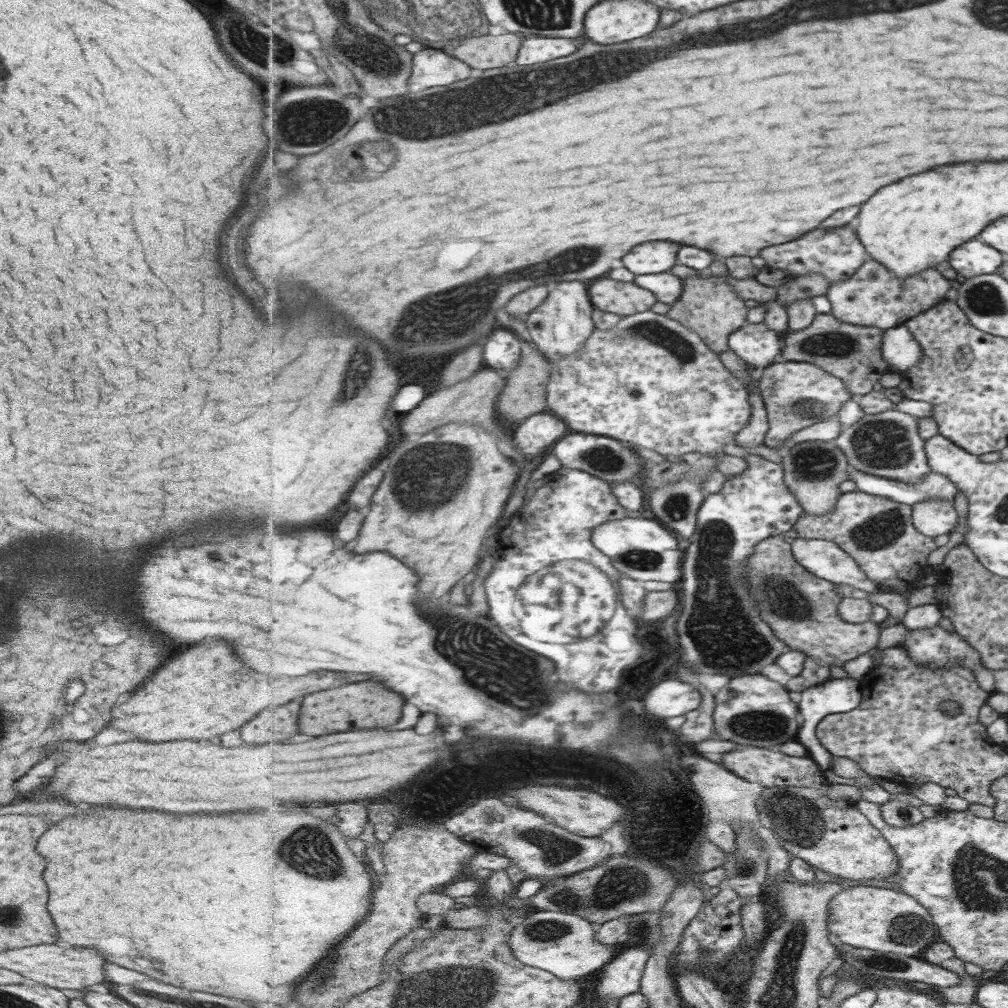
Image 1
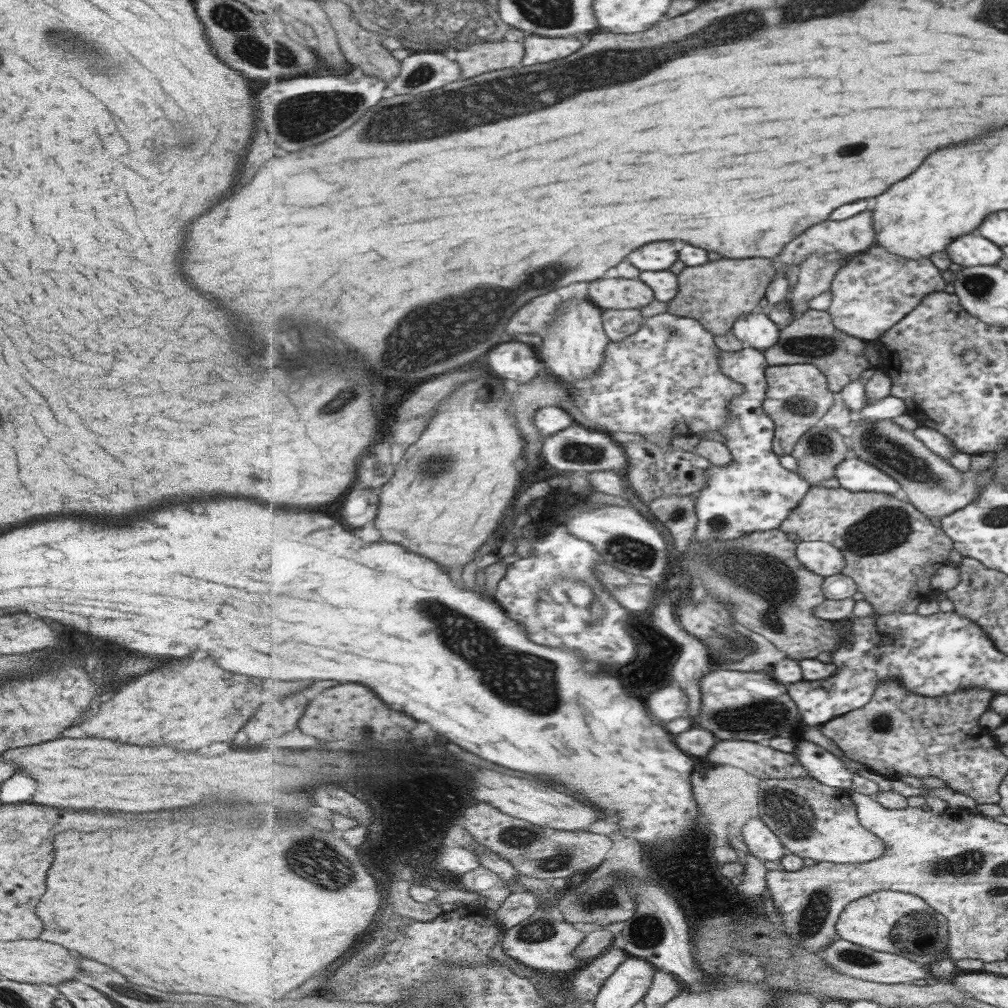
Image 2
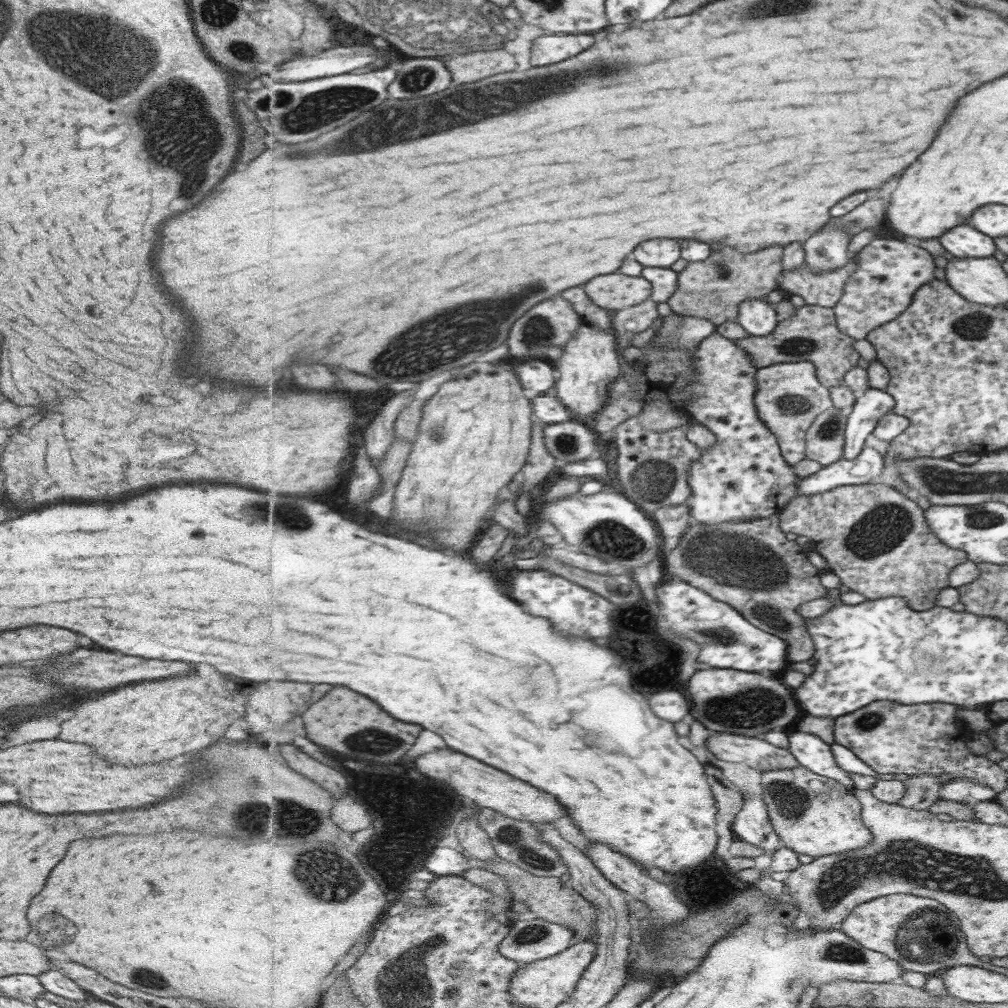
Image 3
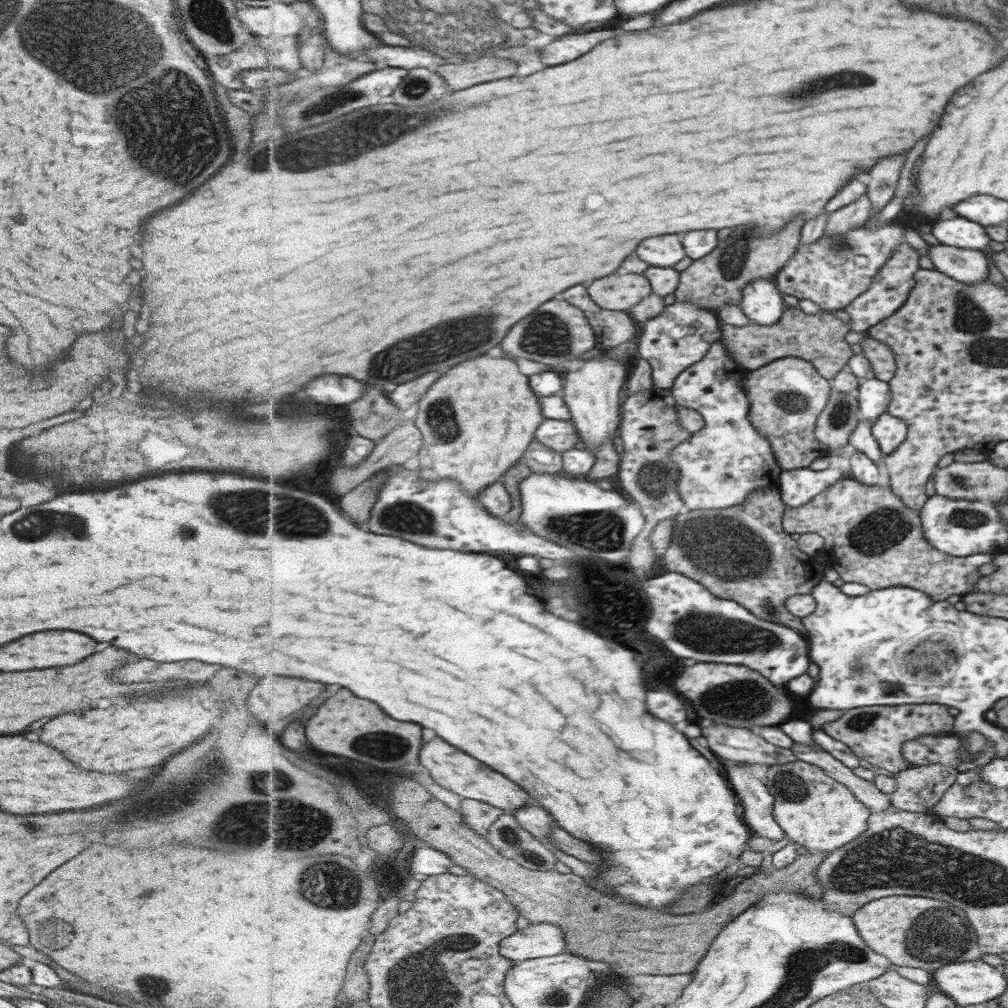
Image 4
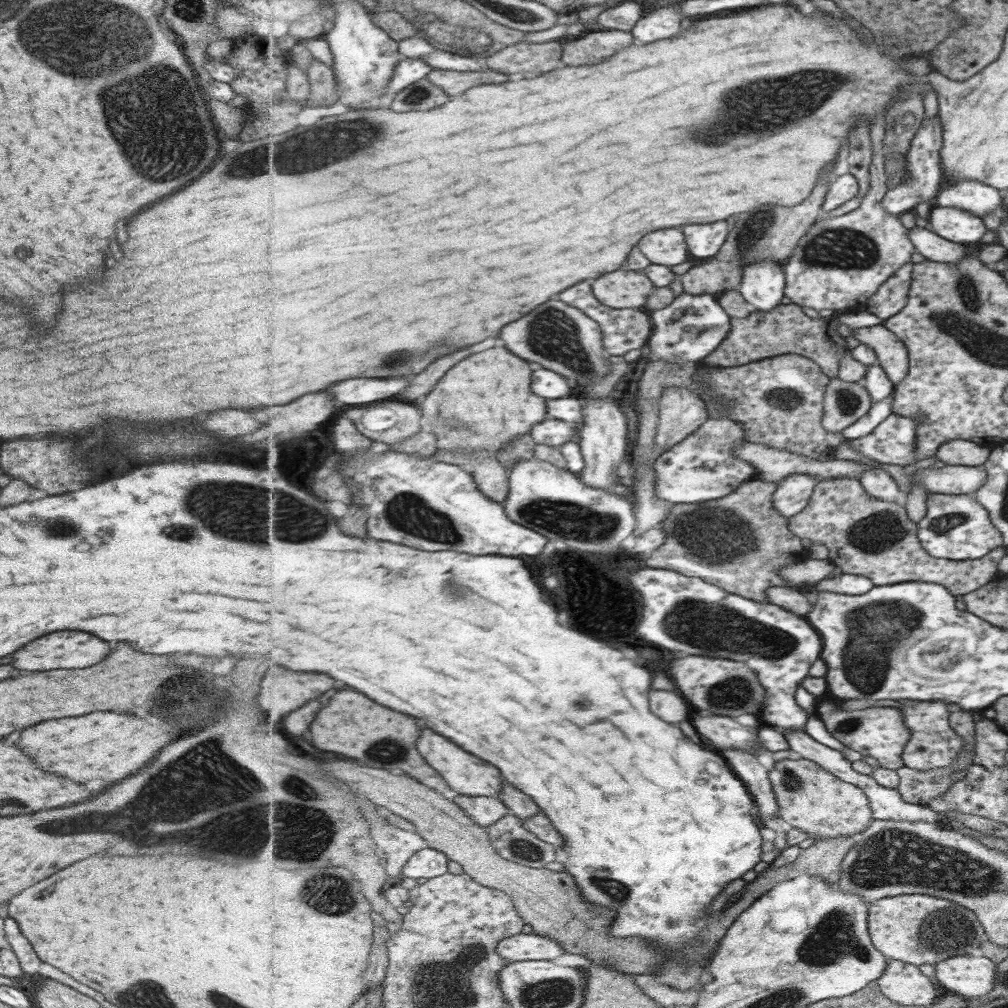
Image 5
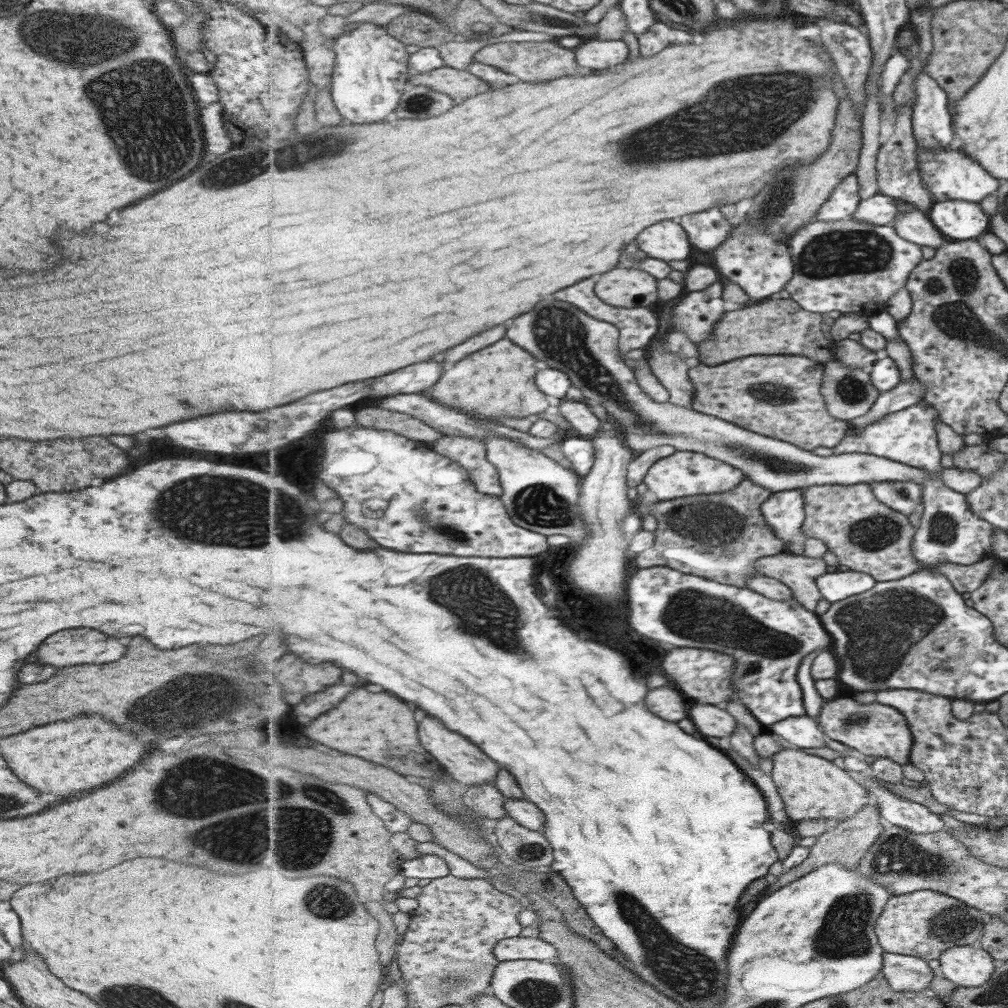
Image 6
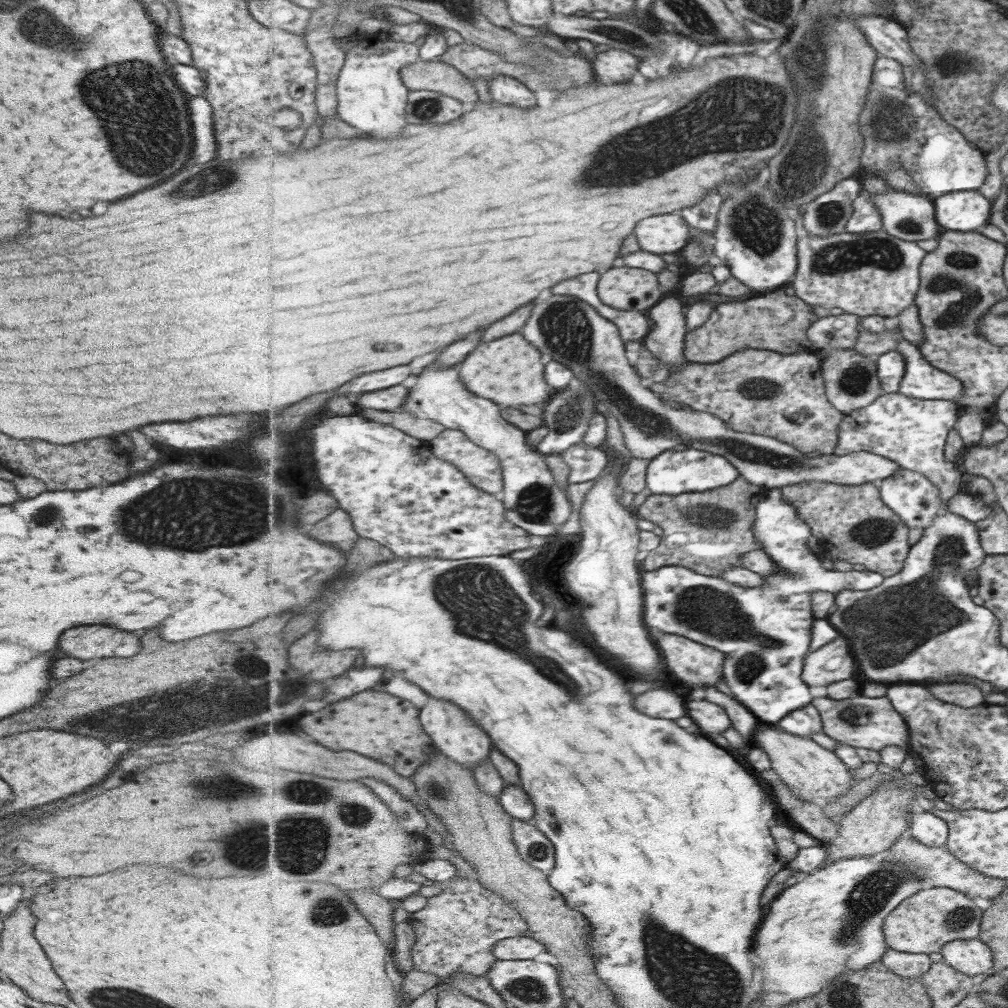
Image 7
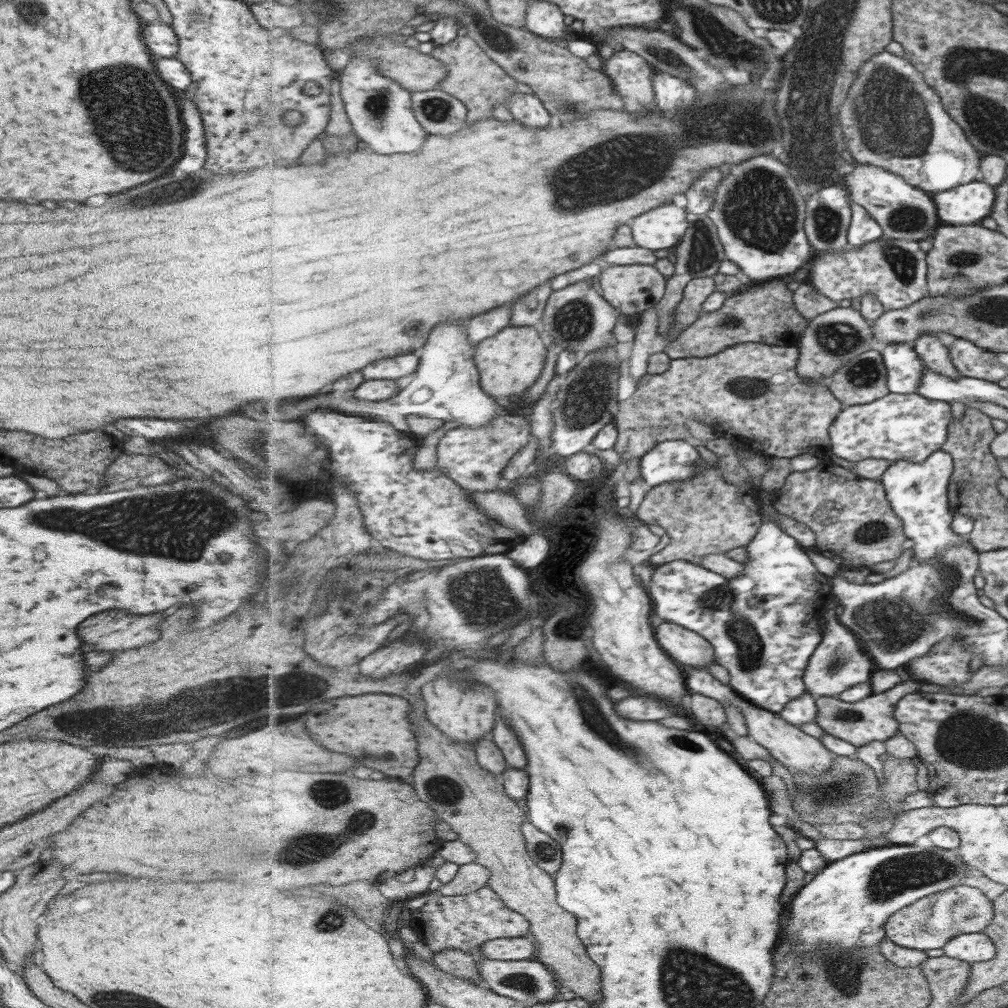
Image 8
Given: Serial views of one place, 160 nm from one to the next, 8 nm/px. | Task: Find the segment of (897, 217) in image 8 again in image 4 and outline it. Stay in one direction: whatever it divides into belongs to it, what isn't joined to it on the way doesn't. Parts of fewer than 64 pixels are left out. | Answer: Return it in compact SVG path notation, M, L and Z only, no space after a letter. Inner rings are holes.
M937 244L937 246L930 246L929 256L935 269L967 286L985 282L989 278L988 252Z

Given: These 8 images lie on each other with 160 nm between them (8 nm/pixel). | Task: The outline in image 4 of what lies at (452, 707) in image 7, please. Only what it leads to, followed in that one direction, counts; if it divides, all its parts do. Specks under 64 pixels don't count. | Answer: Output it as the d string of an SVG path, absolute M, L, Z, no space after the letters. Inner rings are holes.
M433 738L431 742L422 746L419 764L428 770L429 775L437 784L465 799L480 800L502 808L505 812L514 812L525 805L536 803L532 794L529 794L522 786L480 762L474 756L457 750L443 738Z

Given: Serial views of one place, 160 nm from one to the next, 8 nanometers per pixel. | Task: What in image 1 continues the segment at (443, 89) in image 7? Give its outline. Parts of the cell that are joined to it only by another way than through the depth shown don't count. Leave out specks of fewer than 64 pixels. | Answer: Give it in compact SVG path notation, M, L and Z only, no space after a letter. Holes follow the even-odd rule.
M487 19L487 24L479 28L477 37L465 38L450 53L474 69L491 70L513 65L511 62L517 60L525 37L513 32L489 35L488 24Z

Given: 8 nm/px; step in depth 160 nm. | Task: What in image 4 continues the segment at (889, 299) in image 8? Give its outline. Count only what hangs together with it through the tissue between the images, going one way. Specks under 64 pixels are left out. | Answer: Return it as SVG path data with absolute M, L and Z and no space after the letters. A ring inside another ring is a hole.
M875 211L869 222L857 230L843 236L822 236L809 246L800 246L791 261L778 272L775 278L778 289L797 299L811 300L823 310L845 309L869 291L881 267L889 263L905 242L903 224L890 221L879 224L879 216L881 211Z

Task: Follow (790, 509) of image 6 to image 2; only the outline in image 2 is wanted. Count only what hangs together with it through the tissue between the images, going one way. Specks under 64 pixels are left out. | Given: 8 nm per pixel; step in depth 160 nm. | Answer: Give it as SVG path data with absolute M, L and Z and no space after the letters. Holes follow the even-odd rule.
M852 455L838 466L836 479L841 487L855 492L882 492L895 496L903 489L892 476L874 464Z

